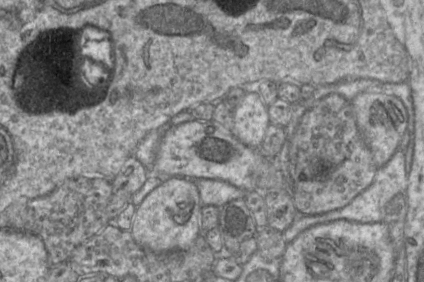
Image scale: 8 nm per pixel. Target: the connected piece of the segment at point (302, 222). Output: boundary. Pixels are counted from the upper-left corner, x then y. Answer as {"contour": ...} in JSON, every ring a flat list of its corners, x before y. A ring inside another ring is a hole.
{"contour":[[397,149,390,160,379,167,375,173,372,183,351,202,343,208,318,215,298,215,294,222,282,232,286,243,294,240,302,231,317,224,345,219,357,223,375,223,383,221,384,212,388,202,397,194,405,193,407,187,407,171,405,169,405,151]]}

